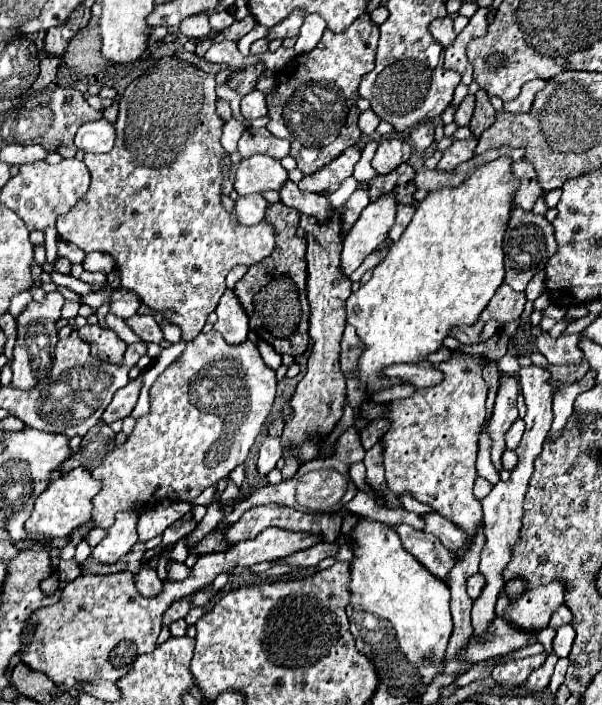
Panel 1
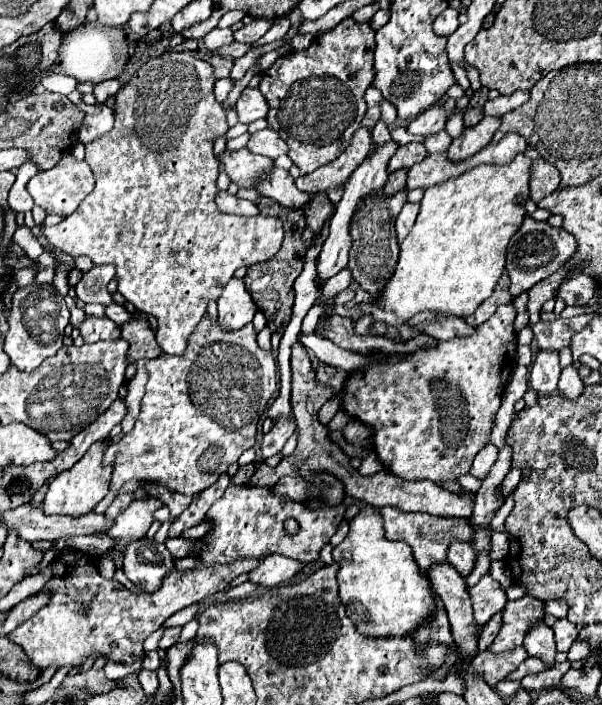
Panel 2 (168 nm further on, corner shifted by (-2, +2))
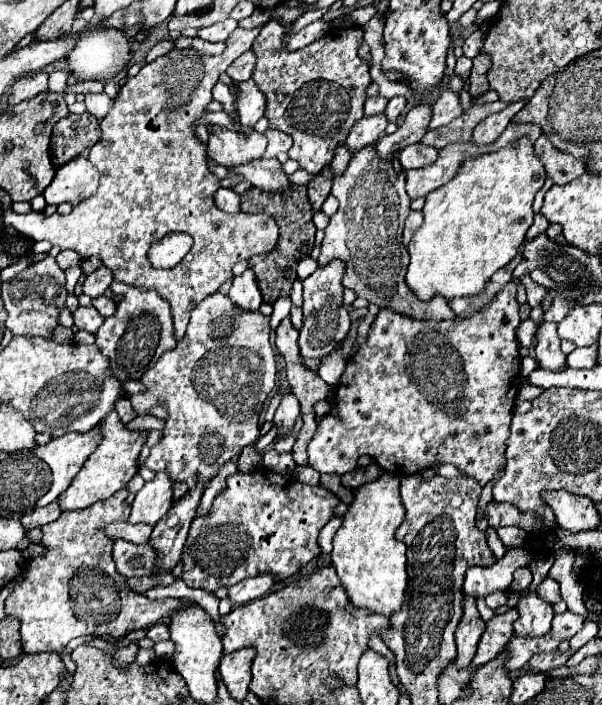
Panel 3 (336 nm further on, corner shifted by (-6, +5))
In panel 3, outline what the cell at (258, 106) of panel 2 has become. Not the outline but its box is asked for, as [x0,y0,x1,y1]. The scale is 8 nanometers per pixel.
[233,80,265,126]

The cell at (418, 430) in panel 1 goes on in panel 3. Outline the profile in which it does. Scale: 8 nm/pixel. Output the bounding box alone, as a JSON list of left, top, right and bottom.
[307,282,521,487]

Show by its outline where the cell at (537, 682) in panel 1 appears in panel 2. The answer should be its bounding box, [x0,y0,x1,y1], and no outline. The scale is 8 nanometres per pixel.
[523,623,557,665]

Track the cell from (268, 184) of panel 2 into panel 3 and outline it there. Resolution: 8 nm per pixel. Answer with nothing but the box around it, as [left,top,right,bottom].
[229,158,291,192]

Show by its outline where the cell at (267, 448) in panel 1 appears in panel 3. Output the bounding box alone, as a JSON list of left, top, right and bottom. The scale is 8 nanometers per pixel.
[273,392,299,438]

